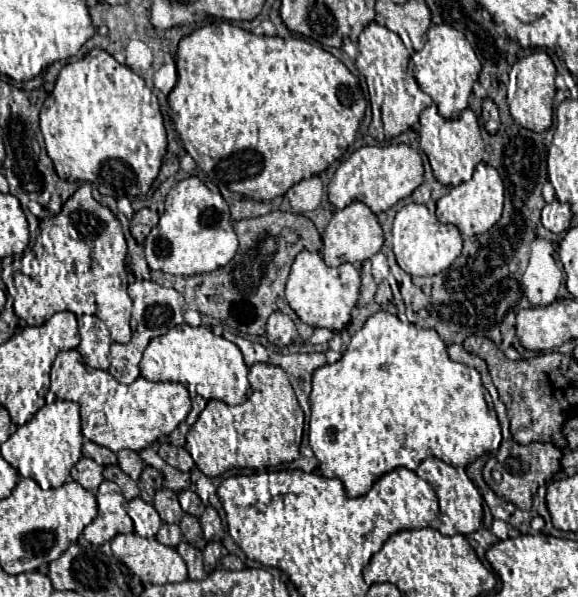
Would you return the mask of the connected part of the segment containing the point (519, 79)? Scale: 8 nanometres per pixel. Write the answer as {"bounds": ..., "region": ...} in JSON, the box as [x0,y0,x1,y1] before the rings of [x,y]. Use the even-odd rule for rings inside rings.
{"bounds":[506,52,555,132],"region":[[[545,52],[529,54],[513,64],[506,84],[507,103],[515,124],[533,130],[545,132],[553,122],[553,96],[555,96],[555,64]]]}

